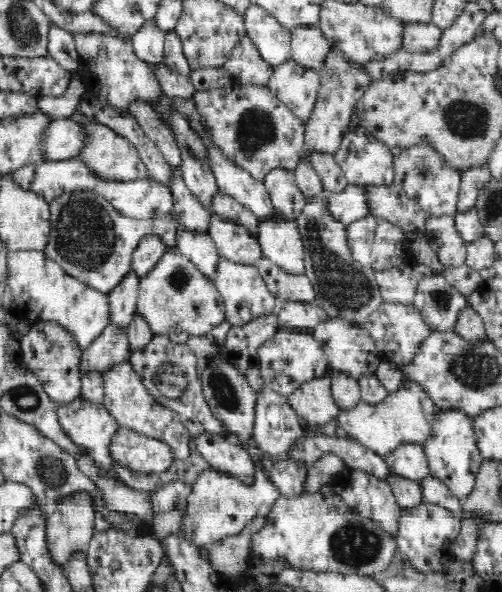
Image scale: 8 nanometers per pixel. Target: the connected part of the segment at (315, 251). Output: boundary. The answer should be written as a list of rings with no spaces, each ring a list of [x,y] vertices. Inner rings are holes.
[[[324,193],[322,196],[306,199],[307,205],[296,220],[305,253],[305,275],[312,282],[314,302],[330,319],[342,319],[363,326],[370,314],[384,301],[375,278],[376,273],[352,260],[346,241],[346,227],[332,220],[328,214],[328,196],[328,193]]]

